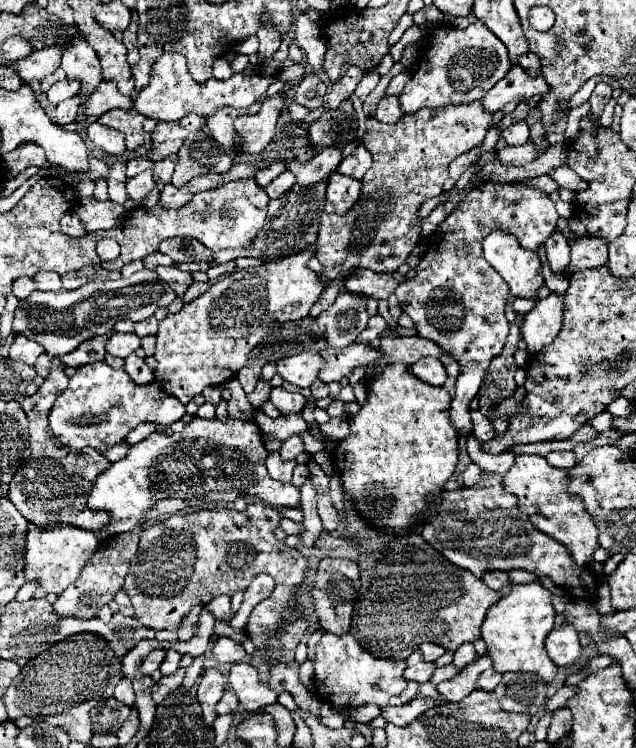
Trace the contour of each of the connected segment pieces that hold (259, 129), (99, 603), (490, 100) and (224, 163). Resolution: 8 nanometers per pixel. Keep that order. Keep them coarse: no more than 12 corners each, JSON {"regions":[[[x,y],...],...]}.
{"regions":[[[284,95],[268,97],[258,115],[234,121],[238,149],[260,153],[272,141]],[[146,525],[102,541],[52,605],[90,619],[124,585]],[[512,67],[484,95],[488,113],[510,101],[546,97],[544,77],[532,79],[526,69]],[[206,131],[178,151],[172,183],[230,167],[230,157]]]}

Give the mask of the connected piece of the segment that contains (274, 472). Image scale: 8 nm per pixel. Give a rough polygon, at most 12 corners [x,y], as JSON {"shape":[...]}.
{"shape":[[268,453],[266,469],[272,479],[288,483],[296,461],[282,461],[280,453]]}

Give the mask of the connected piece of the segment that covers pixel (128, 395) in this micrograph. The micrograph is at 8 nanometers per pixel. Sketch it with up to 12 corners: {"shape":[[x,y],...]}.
{"shape":[[106,361],[76,369],[48,415],[72,449],[106,451],[186,407],[154,377]]}

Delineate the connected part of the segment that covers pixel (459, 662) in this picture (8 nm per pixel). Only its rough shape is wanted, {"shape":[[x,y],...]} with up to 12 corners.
{"shape":[[464,643],[454,653],[454,665],[464,669],[478,659],[474,645]]}

